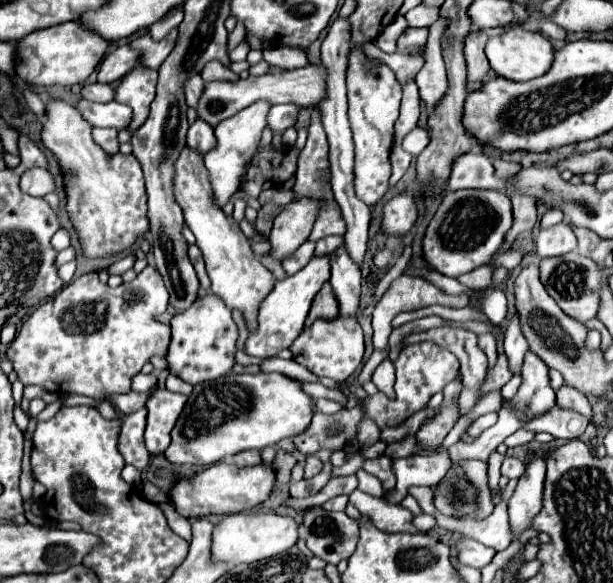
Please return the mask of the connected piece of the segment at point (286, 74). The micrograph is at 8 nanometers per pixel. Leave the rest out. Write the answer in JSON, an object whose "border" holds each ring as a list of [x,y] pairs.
{"border":[[[308,65],[302,69],[294,69],[294,71],[280,71],[274,75],[262,75],[262,77],[250,75],[248,79],[238,79],[236,83],[208,81],[208,83],[204,83],[204,93],[198,99],[196,113],[210,127],[216,127],[220,121],[236,115],[238,111],[246,109],[248,105],[252,105],[256,101],[268,101],[270,105],[294,101],[294,105],[298,105],[298,107],[308,107],[308,105],[316,105],[316,101],[320,101],[320,97],[324,97],[324,69],[316,67],[316,65]]]}

